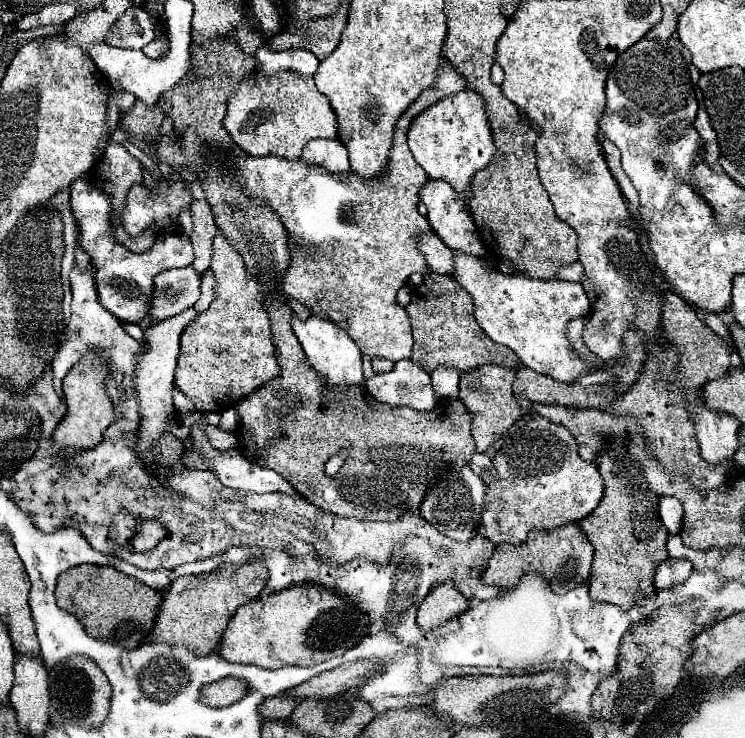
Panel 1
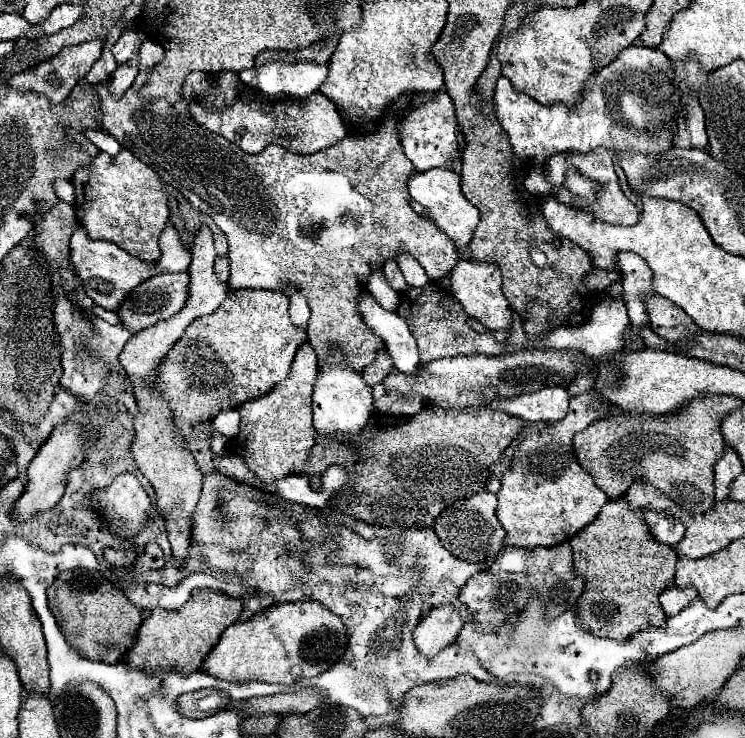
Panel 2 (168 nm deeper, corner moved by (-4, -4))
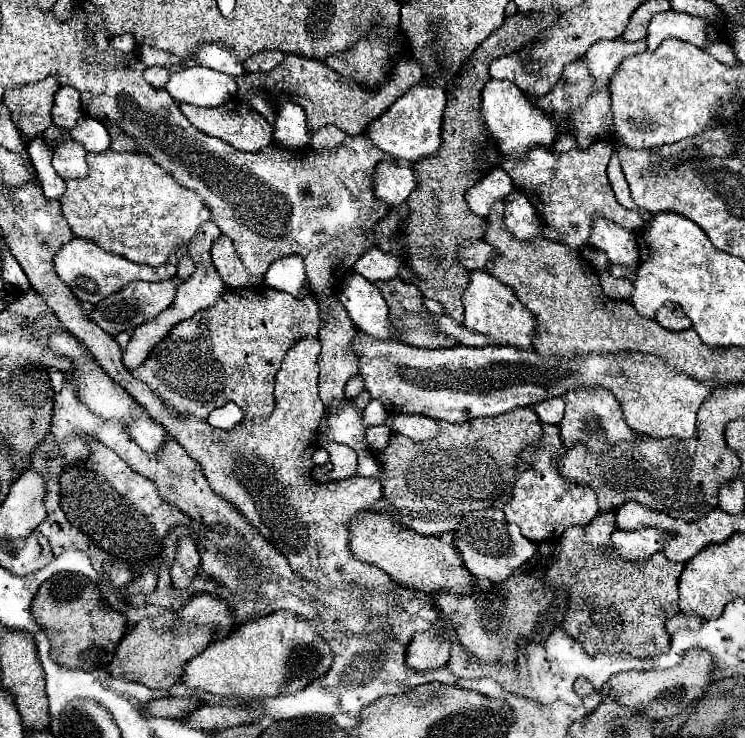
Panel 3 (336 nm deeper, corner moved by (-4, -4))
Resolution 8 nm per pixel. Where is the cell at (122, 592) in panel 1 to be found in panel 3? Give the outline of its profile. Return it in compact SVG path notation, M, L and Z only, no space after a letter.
M57 574L45 584L33 600L33 616L53 638L51 658L61 666L73 666L81 670L107 668L115 654L115 646L127 632L127 618L113 610L103 598L97 586L79 574Z

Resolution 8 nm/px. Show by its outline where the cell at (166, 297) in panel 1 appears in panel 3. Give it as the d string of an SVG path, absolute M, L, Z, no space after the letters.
M169 278L169 280L161 280L161 282L131 282L127 284L121 292L111 294L107 298L103 298L95 310L89 314L89 318L99 324L107 334L115 334L115 332L131 332L137 326L157 318L163 310L167 310L177 294L177 286L179 286L179 278Z

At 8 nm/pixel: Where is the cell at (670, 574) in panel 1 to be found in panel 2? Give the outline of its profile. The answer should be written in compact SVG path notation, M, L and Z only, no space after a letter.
M671 586L661 594L661 606L665 610L667 616L675 616L679 614L683 608L687 608L693 600L697 598L697 590L695 588L677 588Z

